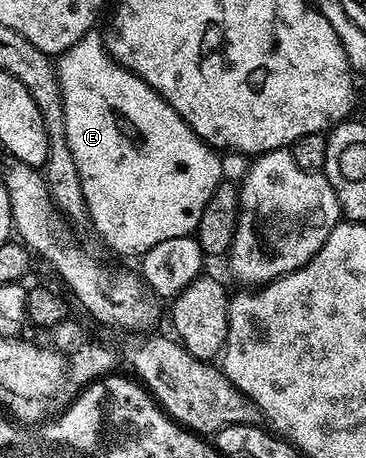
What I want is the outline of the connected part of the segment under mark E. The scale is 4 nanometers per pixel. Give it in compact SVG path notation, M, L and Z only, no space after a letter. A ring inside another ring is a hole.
M99 31L87 32L78 43L70 46L70 50L62 53L58 60L58 71L60 73L60 89L64 99L66 110L66 142L70 146L70 154L74 154L74 162L78 166L78 178L82 182L82 198L86 209L87 219L92 219L96 232L117 252L120 256L143 257L145 252L150 251L158 242L167 242L170 238L182 238L195 233L198 222L202 218L202 210L206 210L206 202L214 194L216 187L222 182L222 166L220 156L209 145L200 139L198 134L188 123L151 88L142 78L138 78L129 68L124 68L117 60L108 53L106 40Z

